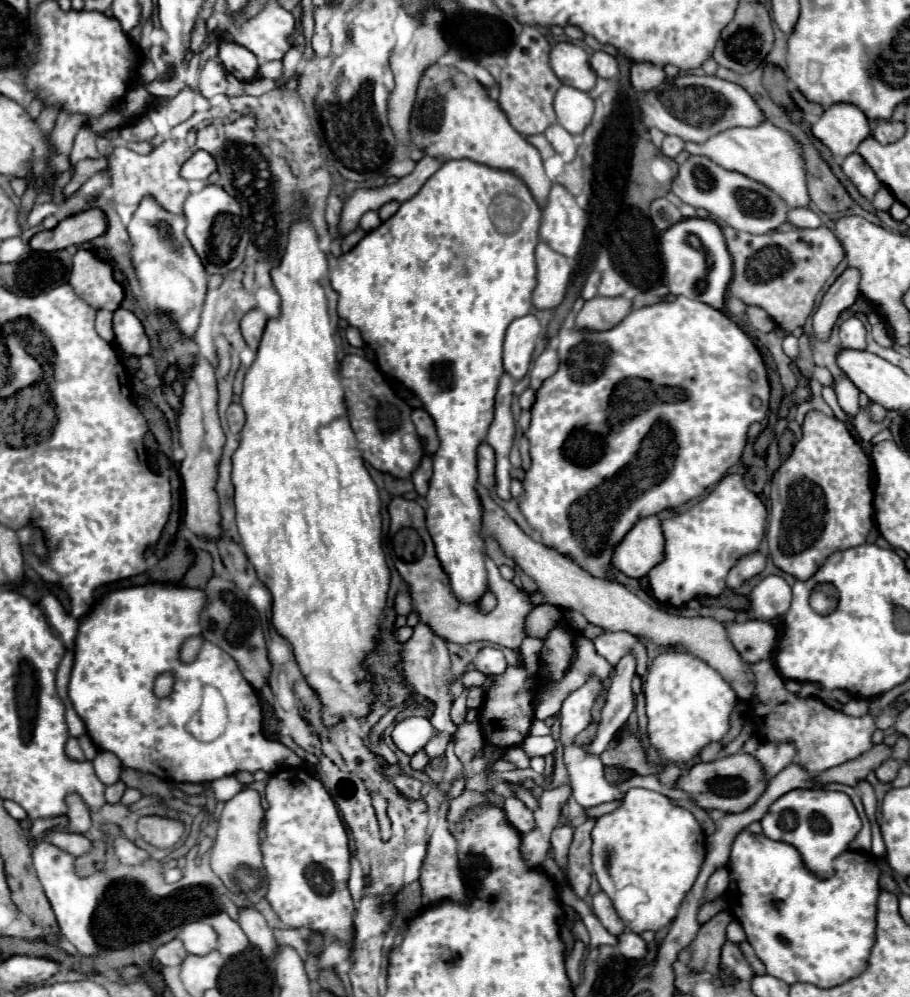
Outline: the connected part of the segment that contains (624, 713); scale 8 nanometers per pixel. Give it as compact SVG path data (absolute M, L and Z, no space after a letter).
M628 652L620 662L616 664L616 676L612 678L612 684L606 694L606 704L602 708L602 720L598 726L596 740L588 744L588 750L594 754L602 754L614 732L628 720L630 712L634 710L634 694L632 694L632 678L636 676L636 656Z

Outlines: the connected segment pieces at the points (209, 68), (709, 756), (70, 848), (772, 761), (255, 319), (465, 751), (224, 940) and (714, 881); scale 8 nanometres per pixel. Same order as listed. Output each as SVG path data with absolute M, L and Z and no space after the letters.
M218 58L208 60L200 72L200 82L198 82L198 90L202 92L202 96L212 98L214 94L222 92L224 82L226 82L226 74L220 60Z
M718 742L718 744L706 746L706 748L702 750L702 754L700 754L700 760L702 760L702 762L712 762L712 760L716 760L716 758L718 758L718 752L724 748L724 744L726 744L726 742Z
M46 832L42 838L44 838L46 842L50 842L50 844L54 844L54 846L66 850L66 852L72 854L72 856L82 856L82 854L86 854L86 852L92 850L92 842L90 842L86 836L82 836L82 834Z
M762 742L754 756L764 766L766 778L772 778L782 768L786 768L788 764L792 764L792 760L796 758L796 752L798 750L790 742L782 742L782 744L778 744L778 742Z
M258 308L246 312L244 318L240 320L240 328L242 328L244 340L246 340L246 344L252 350L256 350L258 344L260 344L260 338L262 338L264 326L266 326L266 320L268 320L268 316L262 310L258 310Z
M462 722L456 730L456 756L462 760L462 764L468 764L468 760L472 760L482 748L484 748L484 736L480 734L480 724L472 722L466 724Z
M226 912L212 916L212 926L216 928L216 932L220 936L218 952L222 952L224 956L230 958L230 956L238 956L248 950L250 942L246 940L246 934L242 932L240 924L234 922Z
M722 866L722 868L718 868L718 870L710 876L710 880L708 880L708 884L706 884L706 896L704 896L704 898L710 902L710 900L722 896L722 894L726 892L728 884L730 884L730 880L728 880L728 870Z

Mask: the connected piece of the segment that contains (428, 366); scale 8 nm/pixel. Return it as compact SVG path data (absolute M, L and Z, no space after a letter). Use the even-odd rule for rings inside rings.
M448 160L442 164L442 168L430 176L430 180L422 186L422 190L406 200L398 212L382 222L376 230L368 232L354 250L350 250L348 254L342 254L338 258L336 268L330 272L330 280L332 280L332 288L338 292L338 310L340 310L340 318L346 318L350 322L350 326L358 328L364 336L364 340L374 348L374 352L378 352L378 364L382 368L384 374L396 378L398 382L402 382L406 388L410 388L424 404L424 408L430 412L430 416L436 422L438 428L438 436L440 436L440 448L434 454L434 476L430 480L430 490L426 494L426 526L428 532L434 540L436 546L436 556L450 580L450 590L454 592L458 602L464 604L474 604L478 602L486 590L488 590L488 576L486 576L486 568L484 568L484 560L486 560L486 546L484 546L484 538L482 538L482 502L480 496L476 492L476 484L478 484L478 444L482 444L486 440L486 432L494 420L494 396L496 396L496 386L500 376L504 374L504 366L502 366L502 344L504 344L504 332L508 328L508 324L514 318L526 316L532 310L532 290L536 284L536 262L534 262L534 248L538 244L538 220L542 218L542 210L538 208L538 204L534 202L530 190L524 186L524 182L520 178L516 178L512 172L506 170L494 170L488 168L484 164L476 164L472 160ZM498 194L510 194L516 198L522 198L526 204L526 216L524 220L518 224L518 230L514 232L498 232L488 208L494 200L494 196Z

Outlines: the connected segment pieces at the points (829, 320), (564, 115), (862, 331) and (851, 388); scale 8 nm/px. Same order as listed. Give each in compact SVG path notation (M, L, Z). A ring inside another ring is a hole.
M846 268L842 276L838 276L838 280L830 286L830 290L822 298L818 312L814 314L814 336L816 338L826 340L840 312L850 308L856 302L860 294L858 284L860 284L858 268Z
M562 84L554 96L554 110L558 124L562 124L570 134L580 134L592 120L594 100L588 92Z
M848 318L840 324L840 342L842 348L864 350L866 348L866 328L858 318Z
M844 378L844 380L840 380L840 382L834 382L834 392L836 392L836 396L838 396L838 404L842 406L842 410L850 416L850 418L854 418L856 414L858 414L858 388L848 380L848 378Z

